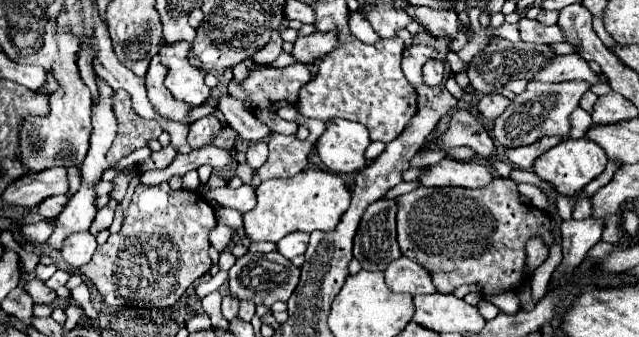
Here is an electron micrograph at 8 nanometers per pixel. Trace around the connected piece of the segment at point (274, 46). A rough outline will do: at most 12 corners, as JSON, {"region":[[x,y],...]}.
{"region":[[271,31],[271,41],[251,57],[267,65],[281,53],[283,39]]}

